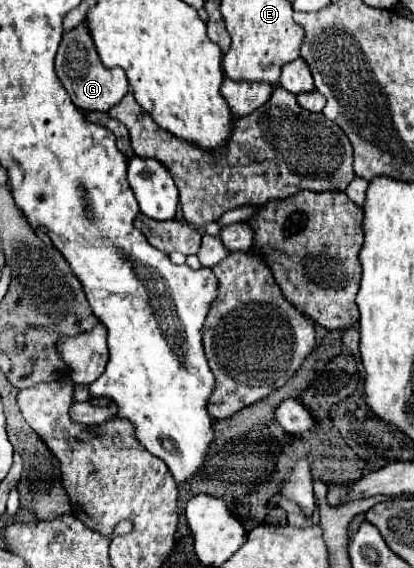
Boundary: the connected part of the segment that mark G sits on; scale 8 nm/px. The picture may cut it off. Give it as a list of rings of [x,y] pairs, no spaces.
[[[81,22],[79,26],[63,34],[59,52],[55,56],[55,72],[61,84],[65,86],[65,90],[69,92],[73,104],[85,112],[109,112],[129,92],[129,84],[121,68],[105,70],[105,66],[101,66],[101,60],[93,46],[93,38],[89,34],[87,22]]]

